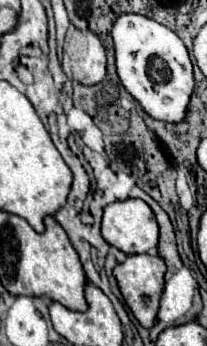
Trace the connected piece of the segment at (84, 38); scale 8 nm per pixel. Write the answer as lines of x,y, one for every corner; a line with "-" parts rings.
69,27
63,43
61,65
69,79
75,79
83,85
97,85
107,73
105,47
91,31
79,31
75,27

